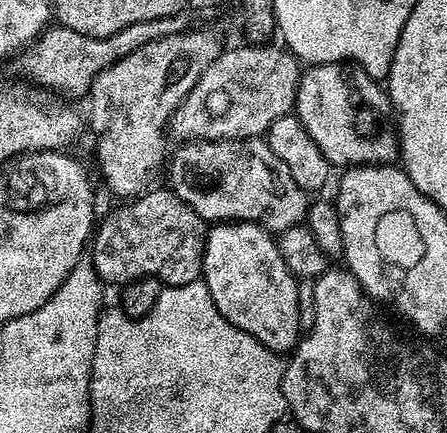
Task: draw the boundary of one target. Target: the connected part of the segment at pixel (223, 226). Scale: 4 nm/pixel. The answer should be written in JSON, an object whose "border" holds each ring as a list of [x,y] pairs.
{"border":[[[247,221],[212,224],[207,230],[207,242],[203,248],[201,280],[209,287],[209,295],[226,321],[253,335],[253,339],[257,339],[265,348],[287,355],[299,344],[301,328],[298,319],[297,279],[289,267],[285,267],[285,259],[281,259],[276,238],[260,225],[250,225]]]}

